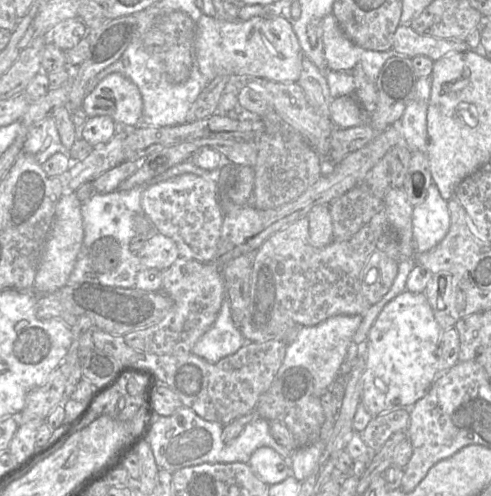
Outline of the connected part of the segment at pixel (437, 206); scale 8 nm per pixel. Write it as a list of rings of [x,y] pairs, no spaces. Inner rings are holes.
[[[433,182],[428,188],[425,200],[413,207],[413,240],[417,252],[433,249],[446,236],[450,227],[447,202]]]

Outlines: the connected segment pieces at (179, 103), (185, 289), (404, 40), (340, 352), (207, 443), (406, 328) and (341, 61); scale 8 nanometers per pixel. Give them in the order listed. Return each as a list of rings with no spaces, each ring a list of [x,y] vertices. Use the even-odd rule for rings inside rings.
[[[136,34],[122,56],[89,81],[85,89],[85,95],[91,93],[103,78],[115,72],[121,73],[137,85],[143,99],[141,124],[153,127],[175,126],[187,123],[189,109],[199,94],[212,81],[200,72],[198,65],[195,63],[186,82],[180,84],[169,82],[158,53],[146,51],[142,36],[136,36]]]
[[[179,257],[162,273],[162,292],[173,300],[166,316],[158,323],[123,336],[125,343],[138,351],[178,355],[192,353],[196,342],[214,324],[220,311],[226,287],[221,269],[211,262]]]
[[[399,25],[394,33],[391,49],[398,55],[409,58],[423,55],[435,62],[448,54],[471,48],[465,40],[424,36],[415,32],[409,25]]]
[[[336,315],[314,326],[299,327],[295,340],[287,346],[277,377],[292,367],[305,368],[312,375],[314,393],[320,398],[331,388],[339,375],[347,377],[351,371],[352,362],[346,365],[346,355],[361,322],[362,315]]]
[[[183,405],[171,416],[153,416],[147,441],[159,469],[171,474],[203,463],[248,463],[253,452],[260,447],[271,447],[284,459],[291,458],[294,451],[276,442],[270,433],[269,423],[270,421],[262,418],[252,421],[237,438],[226,442],[222,438],[223,425],[205,420]]]
[[[406,289],[383,307],[364,344],[361,402],[372,416],[414,405],[426,394],[439,375],[441,335],[442,330],[425,293],[412,293]]]
[[[333,13],[320,21],[327,70],[352,71],[360,63],[362,49],[342,31]]]

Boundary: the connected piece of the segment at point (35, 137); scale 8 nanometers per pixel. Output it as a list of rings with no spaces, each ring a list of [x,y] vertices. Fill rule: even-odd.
[[[53,117],[36,123],[30,129],[23,147],[23,152],[33,156],[40,165],[60,151],[63,151],[63,144]]]

